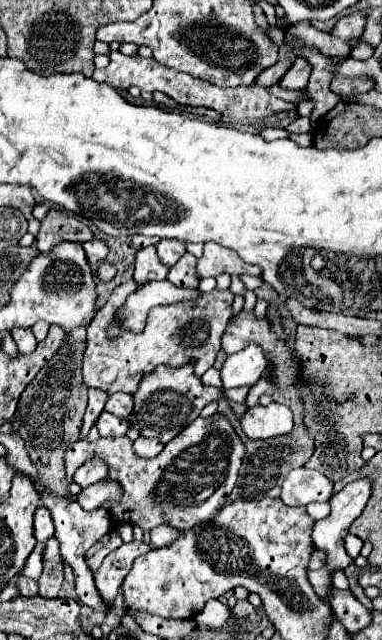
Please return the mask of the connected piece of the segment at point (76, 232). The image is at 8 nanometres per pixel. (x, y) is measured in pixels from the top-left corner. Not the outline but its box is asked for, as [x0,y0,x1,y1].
[35,208,93,252]

